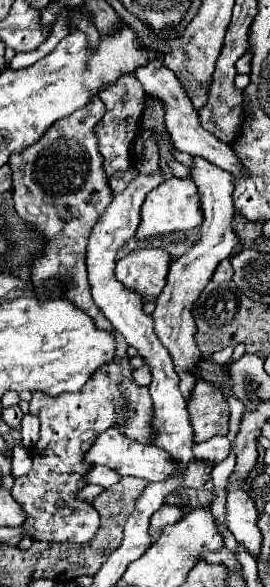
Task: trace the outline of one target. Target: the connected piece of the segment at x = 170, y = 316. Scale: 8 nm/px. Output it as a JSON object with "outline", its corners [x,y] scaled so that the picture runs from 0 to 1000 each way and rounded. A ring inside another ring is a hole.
{"outline":[[[719,267],[704,302],[733,315],[748,359],[756,359],[748,407],[689,434],[637,445],[615,489],[585,503],[578,530],[563,533],[570,550],[578,550],[578,571],[593,574],[600,588],[630,598],[630,608],[644,615],[644,629],[652,629],[652,635],[667,642],[659,659],[667,659],[689,683],[704,680],[719,652],[726,652],[719,632],[726,632],[733,618],[748,615],[748,601],[733,598],[726,581],[719,581],[726,550],[719,550],[711,526],[719,526],[719,516],[741,506],[748,492],[785,475],[785,465],[807,455],[807,448],[822,441],[837,441],[859,431],[859,424],[881,417],[881,404],[874,404],[874,397],[859,394],[859,383],[852,383],[859,370],[867,370],[867,339],[859,339],[867,302],[852,302],[852,295],[837,295],[830,288],[815,288],[793,278],[763,274],[756,267]]]}

